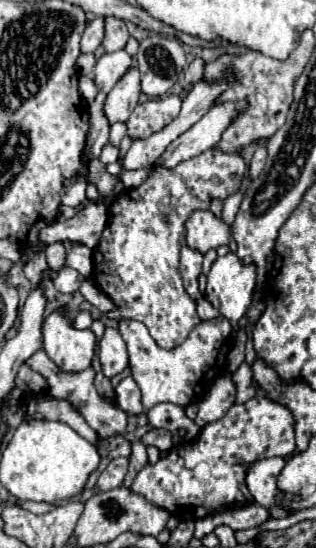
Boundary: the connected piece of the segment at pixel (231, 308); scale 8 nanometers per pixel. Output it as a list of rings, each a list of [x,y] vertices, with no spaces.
[[[234,253],[218,257],[208,271],[206,299],[220,311],[222,317],[236,323],[252,301],[256,285],[254,265],[242,265]]]

